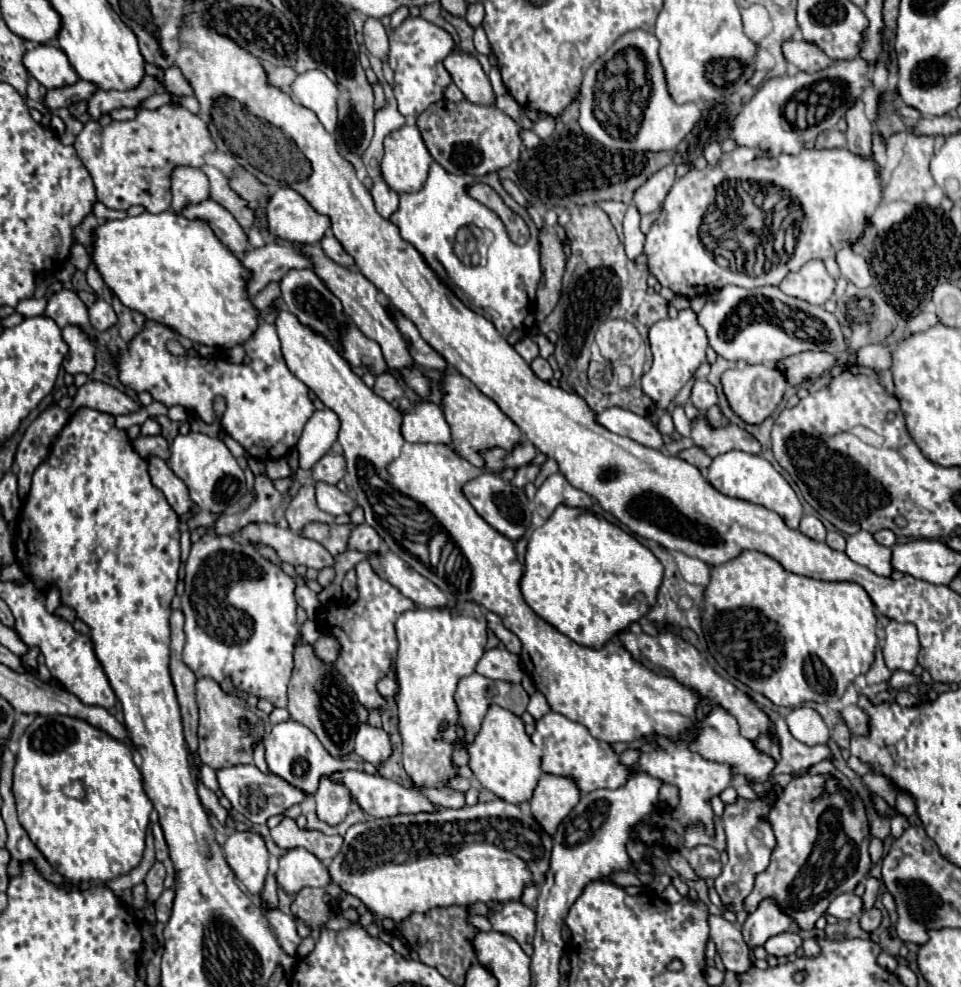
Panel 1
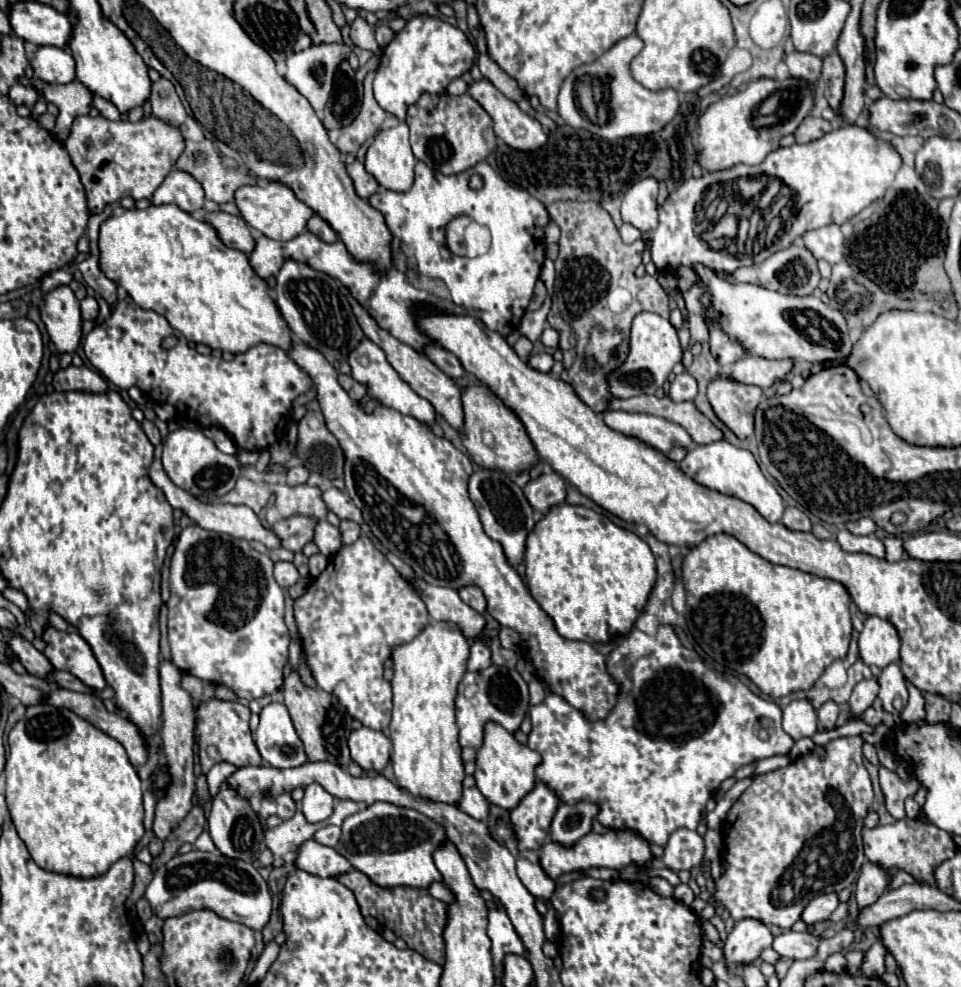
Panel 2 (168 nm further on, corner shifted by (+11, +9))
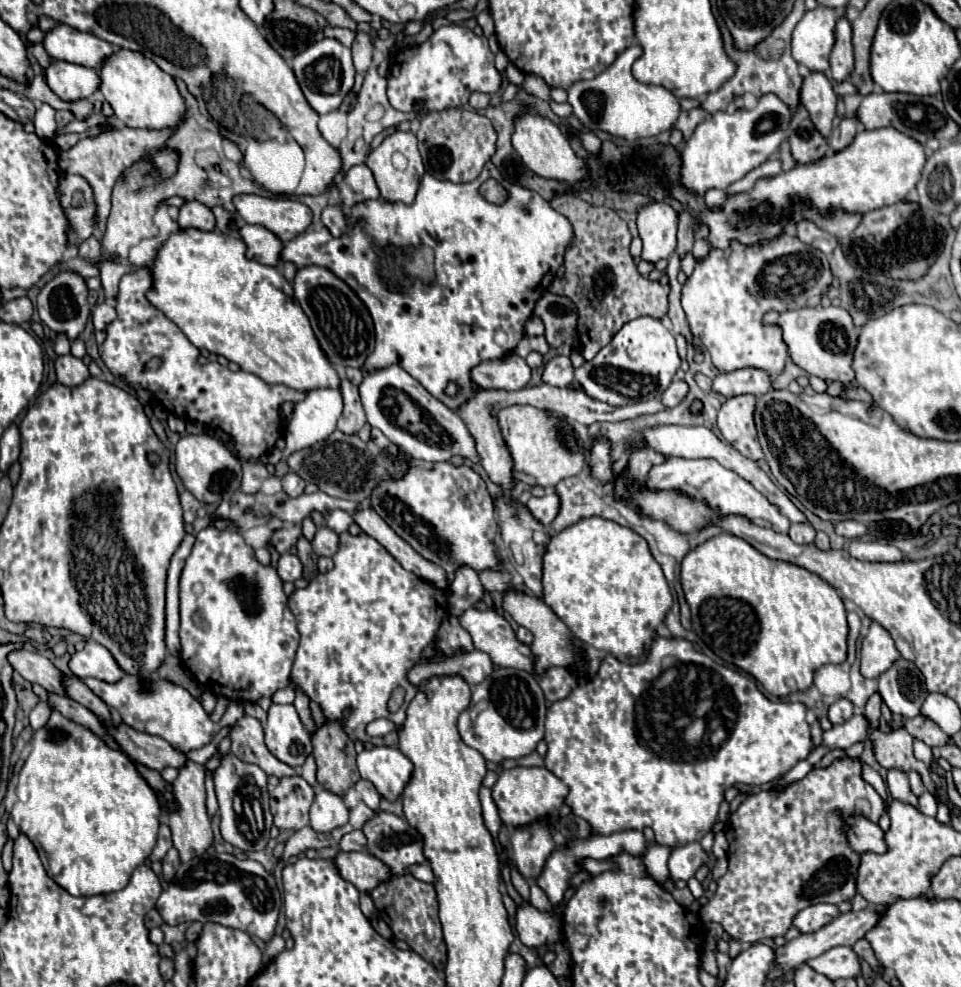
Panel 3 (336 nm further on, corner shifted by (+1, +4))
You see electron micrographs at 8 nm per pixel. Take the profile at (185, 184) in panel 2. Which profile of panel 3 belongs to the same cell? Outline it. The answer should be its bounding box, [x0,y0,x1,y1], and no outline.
[177,202,215,230]

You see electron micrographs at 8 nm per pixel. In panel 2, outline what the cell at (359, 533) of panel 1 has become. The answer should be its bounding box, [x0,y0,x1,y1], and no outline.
[313,521,341,557]

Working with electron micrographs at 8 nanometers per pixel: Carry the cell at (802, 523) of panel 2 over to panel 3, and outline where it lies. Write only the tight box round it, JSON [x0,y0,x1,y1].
[789,522,815,544]

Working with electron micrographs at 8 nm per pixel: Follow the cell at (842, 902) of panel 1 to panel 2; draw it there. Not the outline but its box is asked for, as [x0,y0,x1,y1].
[801,893,839,925]

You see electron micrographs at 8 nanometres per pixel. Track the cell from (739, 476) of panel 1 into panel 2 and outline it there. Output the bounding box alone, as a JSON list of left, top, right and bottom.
[679,441,785,523]

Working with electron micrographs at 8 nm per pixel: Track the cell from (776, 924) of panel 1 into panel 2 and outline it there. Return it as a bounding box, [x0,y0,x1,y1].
[723,919,773,969]

